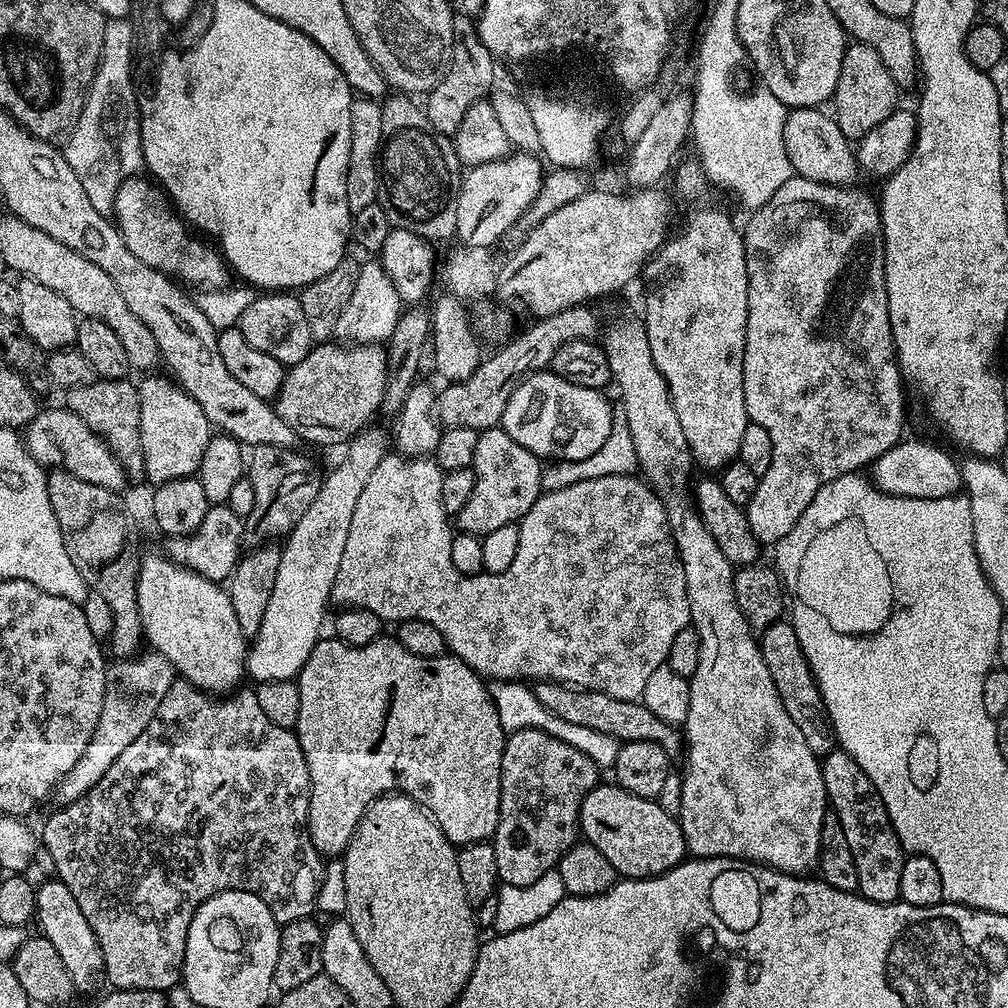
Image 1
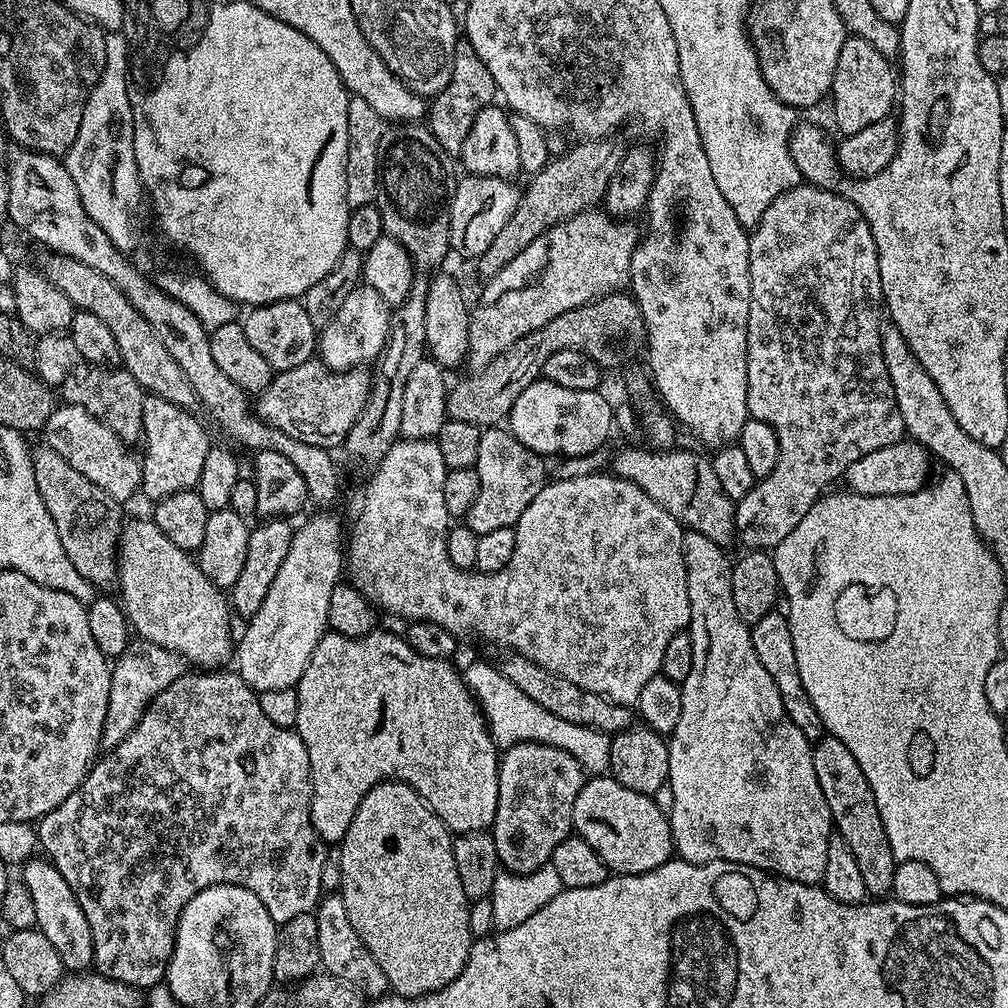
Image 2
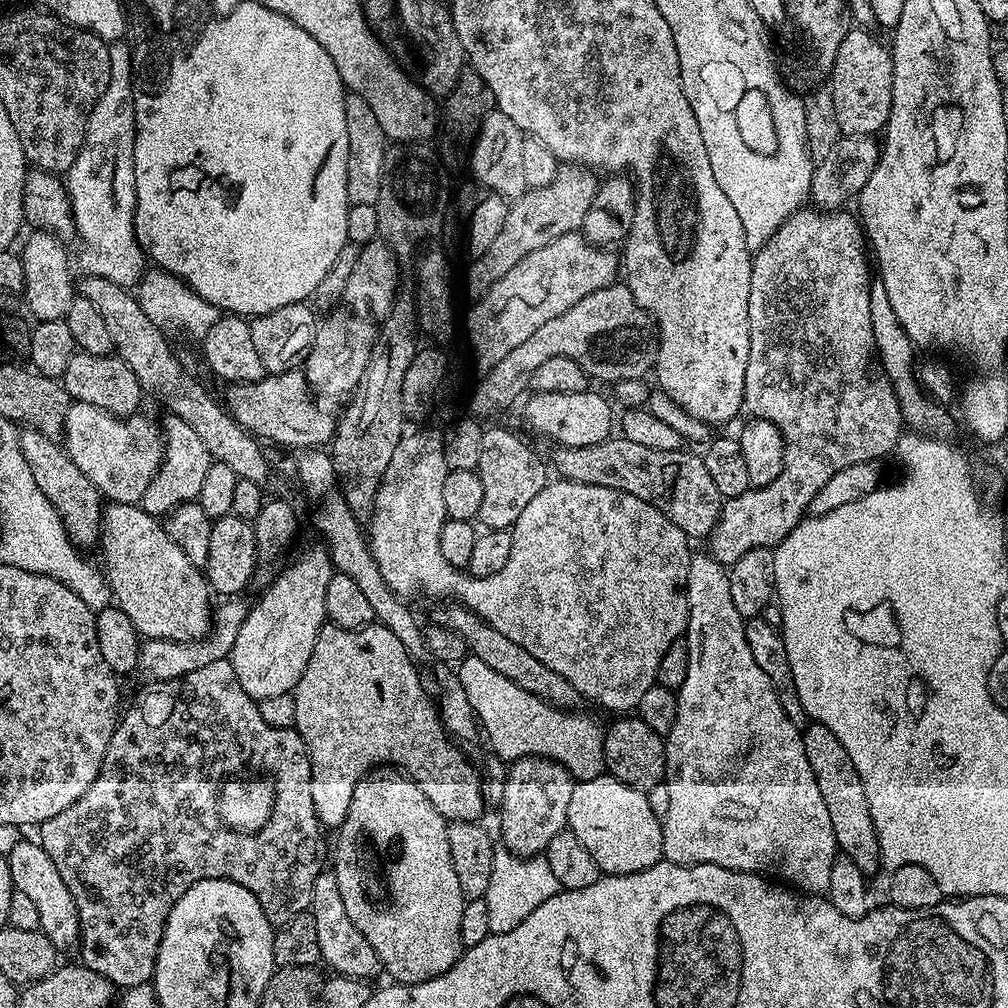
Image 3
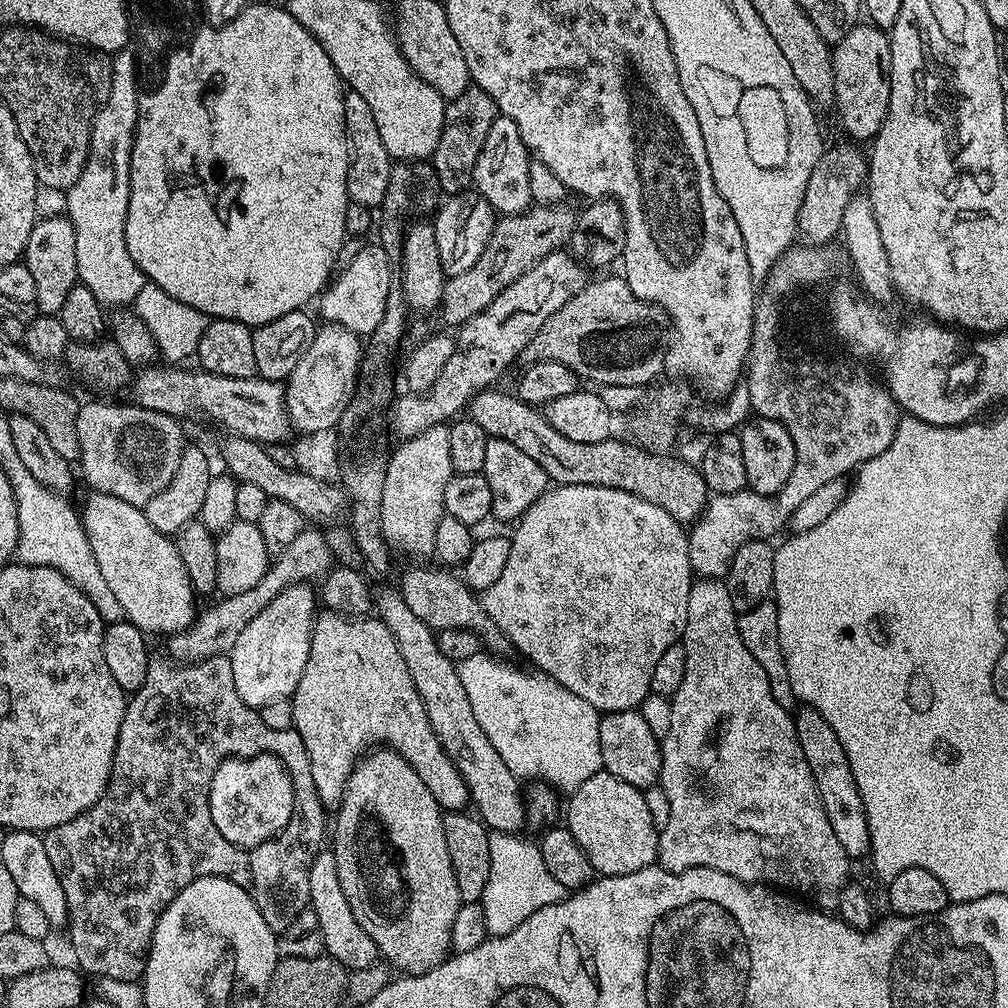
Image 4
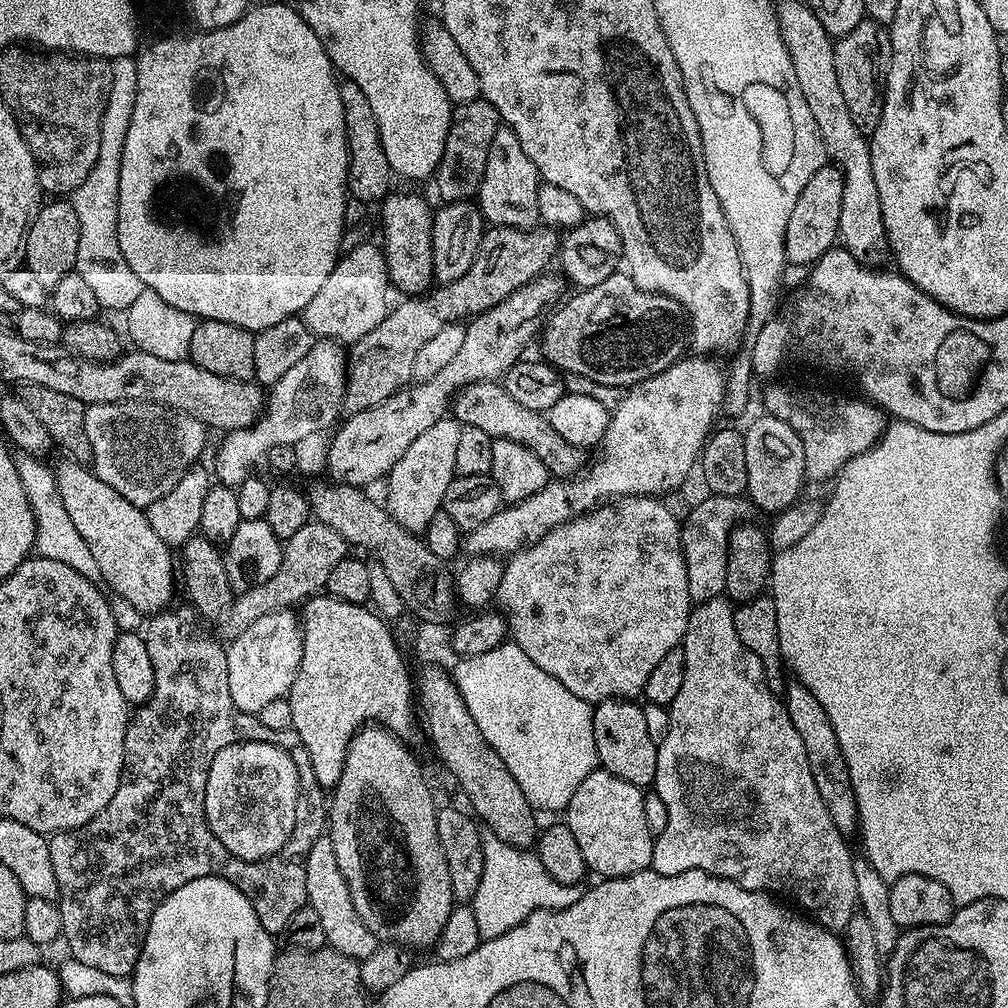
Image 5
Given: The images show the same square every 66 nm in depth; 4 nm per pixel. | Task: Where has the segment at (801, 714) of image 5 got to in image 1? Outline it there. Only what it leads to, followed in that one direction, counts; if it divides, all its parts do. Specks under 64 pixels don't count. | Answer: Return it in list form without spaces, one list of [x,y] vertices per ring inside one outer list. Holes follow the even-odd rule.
[[[833,750],[823,757],[822,778],[831,811],[835,812],[854,854],[859,895],[879,904],[897,903],[906,853],[900,844],[900,835],[890,822],[890,814],[886,814],[884,798],[874,788],[874,782],[866,778],[866,770],[843,750]]]

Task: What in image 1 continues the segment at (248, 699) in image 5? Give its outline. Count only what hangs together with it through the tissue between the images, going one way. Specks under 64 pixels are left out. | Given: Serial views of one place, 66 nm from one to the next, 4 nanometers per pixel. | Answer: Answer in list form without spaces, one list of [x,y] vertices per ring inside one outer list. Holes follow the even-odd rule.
[[[365,427],[352,437],[347,445],[348,453],[341,458],[340,465],[329,476],[327,473],[323,477],[314,502],[310,502],[306,514],[298,518],[298,522],[283,541],[280,548],[281,561],[278,565],[278,574],[275,575],[269,606],[262,619],[261,629],[258,630],[246,652],[246,672],[249,677],[253,676],[253,681],[295,681],[299,677],[306,658],[310,658],[314,646],[322,639],[320,627],[324,624],[324,615],[327,614],[328,608],[330,609],[332,587],[336,581],[338,566],[342,566],[342,550],[346,550],[346,538],[350,538],[350,518],[354,518],[354,506],[358,506],[358,497],[362,494],[366,481],[370,479],[370,473],[390,452],[389,433],[387,436],[382,429],[372,427]]]

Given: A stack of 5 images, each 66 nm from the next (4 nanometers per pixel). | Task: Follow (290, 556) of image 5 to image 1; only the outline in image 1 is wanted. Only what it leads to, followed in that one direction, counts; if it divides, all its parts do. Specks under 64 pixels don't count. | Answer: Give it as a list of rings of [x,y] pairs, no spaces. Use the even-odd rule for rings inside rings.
[[[144,650],[131,658],[122,658],[112,663],[107,665],[108,681],[98,726],[86,750],[82,750],[82,758],[74,762],[74,770],[64,775],[55,789],[55,799],[60,799],[61,805],[72,804],[85,796],[102,778],[102,774],[106,774],[106,770],[110,770],[110,766],[118,762],[118,754],[122,754],[122,750],[126,750],[126,746],[130,746],[130,742],[134,742],[134,738],[138,738],[138,734],[146,730],[162,698],[166,698],[166,690],[170,690],[170,686],[178,678],[172,663],[155,650]]]

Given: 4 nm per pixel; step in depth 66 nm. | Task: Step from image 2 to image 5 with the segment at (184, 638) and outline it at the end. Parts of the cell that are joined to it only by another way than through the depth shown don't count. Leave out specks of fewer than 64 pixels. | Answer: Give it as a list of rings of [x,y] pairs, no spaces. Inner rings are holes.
[[[60,458],[56,472],[54,468],[54,483],[60,507],[70,514],[72,528],[82,534],[88,553],[98,562],[99,579],[105,580],[120,600],[130,602],[141,614],[155,614],[169,607],[173,603],[174,552],[154,534],[147,511],[126,502],[114,486],[106,486],[91,467],[77,460]]]

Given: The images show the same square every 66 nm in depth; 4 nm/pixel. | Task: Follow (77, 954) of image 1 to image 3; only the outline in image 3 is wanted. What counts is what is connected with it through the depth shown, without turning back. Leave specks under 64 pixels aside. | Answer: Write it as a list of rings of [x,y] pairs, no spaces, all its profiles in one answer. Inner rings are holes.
[[[21,838],[14,846],[14,850],[7,852],[10,878],[15,891],[28,895],[38,909],[38,922],[40,931],[50,938],[57,953],[75,953],[80,947],[80,919],[78,906],[74,906],[74,894],[62,882],[62,874],[58,874],[54,862],[50,862],[50,854],[35,839]]]

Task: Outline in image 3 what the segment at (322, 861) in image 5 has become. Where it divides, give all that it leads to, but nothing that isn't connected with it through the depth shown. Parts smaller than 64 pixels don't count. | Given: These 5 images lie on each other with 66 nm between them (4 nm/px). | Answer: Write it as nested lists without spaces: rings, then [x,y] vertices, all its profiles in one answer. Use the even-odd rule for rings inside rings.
[[[325,870],[314,878],[314,894],[310,909],[314,918],[314,926],[318,930],[318,950],[321,961],[332,967],[333,973],[341,976],[354,976],[357,980],[371,981],[372,976],[381,975],[382,969],[378,954],[374,954],[374,946],[362,938],[362,930],[350,922],[346,915],[346,905],[342,903],[342,893],[338,891],[338,878],[335,871]]]

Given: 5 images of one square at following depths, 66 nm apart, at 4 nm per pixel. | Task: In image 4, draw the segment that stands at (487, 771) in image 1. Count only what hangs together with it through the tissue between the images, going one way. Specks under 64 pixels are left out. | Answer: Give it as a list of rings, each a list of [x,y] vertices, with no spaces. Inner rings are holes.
[[[321,611],[312,622],[310,658],[306,658],[306,670],[302,670],[302,678],[298,678],[298,686],[292,691],[290,699],[292,727],[302,738],[306,754],[310,754],[314,790],[318,790],[318,798],[324,805],[339,805],[350,774],[361,756],[373,746],[387,746],[414,766],[418,778],[426,782],[426,790],[434,794],[441,809],[464,810],[469,807],[466,782],[462,774],[458,774],[454,762],[450,762],[446,750],[442,750],[430,726],[430,718],[426,718],[426,710],[414,686],[414,678],[410,678],[406,662],[402,662],[402,650],[398,650],[394,634],[390,634],[379,618],[349,618],[339,616],[337,612]]]

